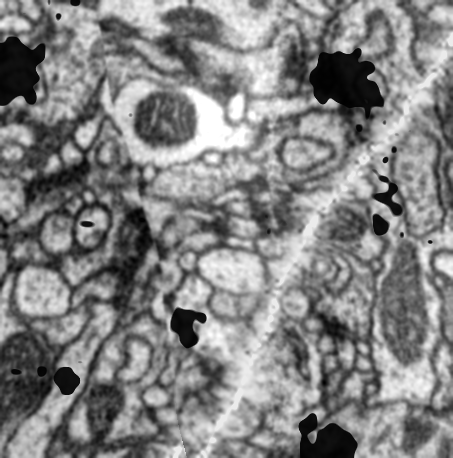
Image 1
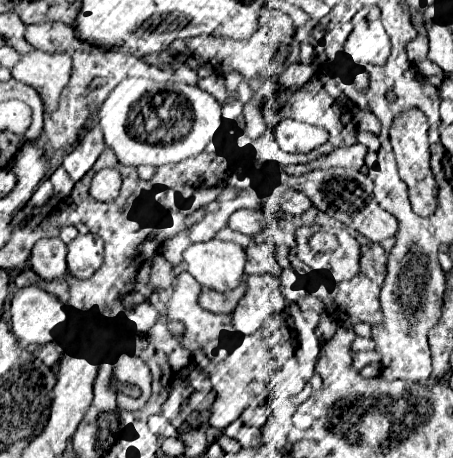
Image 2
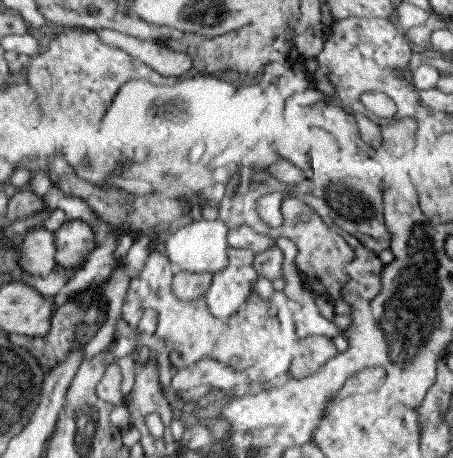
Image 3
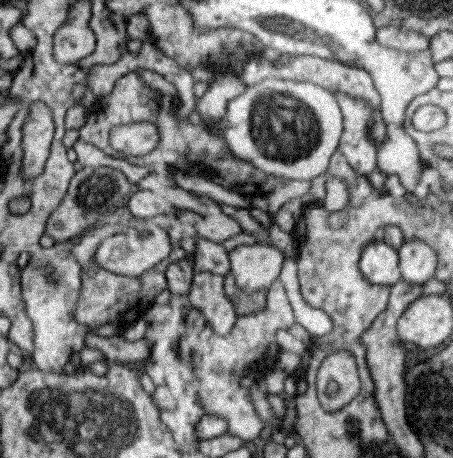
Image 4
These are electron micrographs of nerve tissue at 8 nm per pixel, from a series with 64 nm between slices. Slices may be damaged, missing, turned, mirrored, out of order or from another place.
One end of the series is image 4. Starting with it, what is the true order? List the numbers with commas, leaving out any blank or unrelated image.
4, 2, 1, 3

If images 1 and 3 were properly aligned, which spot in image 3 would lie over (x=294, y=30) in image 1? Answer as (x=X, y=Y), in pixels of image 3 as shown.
(x=292, y=29)

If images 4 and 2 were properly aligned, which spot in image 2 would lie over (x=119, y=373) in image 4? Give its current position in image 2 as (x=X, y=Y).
(x=343, y=369)

